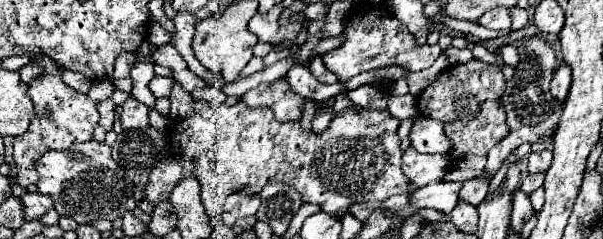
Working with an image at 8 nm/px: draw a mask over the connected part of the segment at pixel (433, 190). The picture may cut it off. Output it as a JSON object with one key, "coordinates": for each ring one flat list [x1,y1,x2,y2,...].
{"coordinates":[[436,180,430,182,422,188,416,188,410,194,408,206,402,210,386,210,388,216,398,216,398,218,408,218,414,212,422,208,434,208,442,212,452,212,454,204,458,202,458,192,460,192,462,182,446,182,446,180]]}

